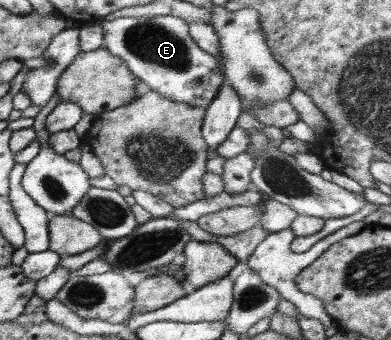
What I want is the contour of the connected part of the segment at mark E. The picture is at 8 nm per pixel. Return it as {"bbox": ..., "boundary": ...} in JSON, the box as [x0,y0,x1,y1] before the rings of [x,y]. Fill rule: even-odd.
{"bbox":[100,17,226,108],"boundary":[[[118,17],[113,21],[104,21],[100,27],[104,48],[111,55],[123,59],[135,78],[143,80],[149,89],[159,92],[161,96],[206,108],[219,95],[219,89],[226,81],[217,58],[195,43],[188,33],[188,23],[180,17]]]}

